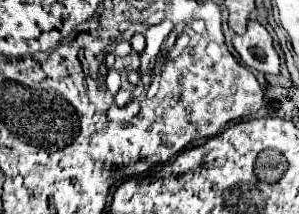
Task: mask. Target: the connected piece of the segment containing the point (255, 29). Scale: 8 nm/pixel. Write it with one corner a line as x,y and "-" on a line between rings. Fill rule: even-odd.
250,20
246,34
244,36
234,34
232,44
240,54
240,60
248,68
264,74
280,74
280,68
278,68
280,58
272,46
272,36
260,22

